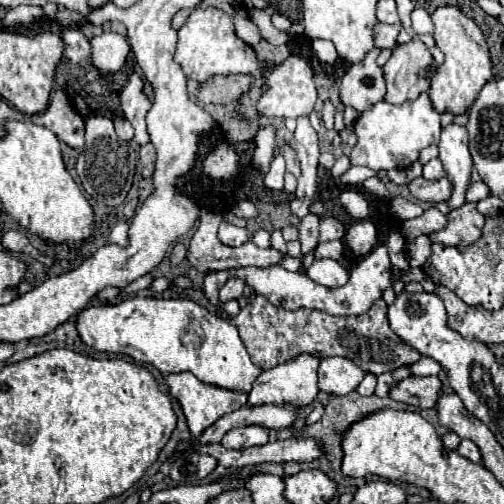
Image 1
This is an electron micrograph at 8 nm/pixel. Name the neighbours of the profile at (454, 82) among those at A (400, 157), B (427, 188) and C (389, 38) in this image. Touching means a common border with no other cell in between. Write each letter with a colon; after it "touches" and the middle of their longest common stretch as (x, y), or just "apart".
A: touches (431, 104)
B: apart
C: apart

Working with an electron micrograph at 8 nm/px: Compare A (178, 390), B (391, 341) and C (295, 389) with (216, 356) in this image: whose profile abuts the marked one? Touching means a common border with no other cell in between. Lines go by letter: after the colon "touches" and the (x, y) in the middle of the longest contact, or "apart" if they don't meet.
A: touches (206, 382)
B: touches (244, 345)
C: touches (253, 382)

